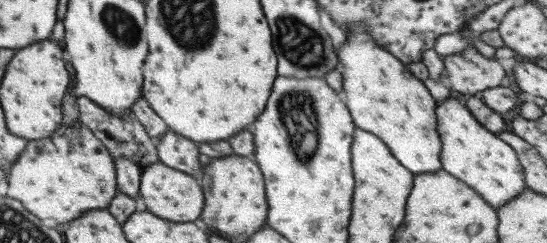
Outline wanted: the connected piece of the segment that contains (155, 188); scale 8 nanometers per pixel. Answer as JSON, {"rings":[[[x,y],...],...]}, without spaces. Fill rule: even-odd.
{"rings":[[[158,161],[140,170],[138,188],[145,209],[165,221],[192,222],[201,215],[204,197],[196,175],[187,175]]]}

